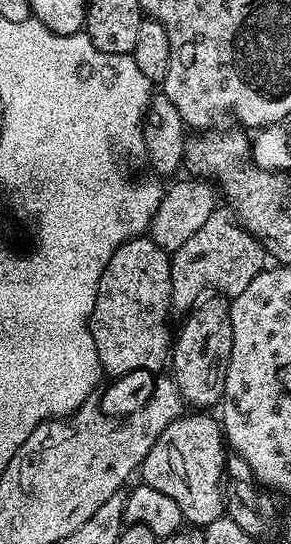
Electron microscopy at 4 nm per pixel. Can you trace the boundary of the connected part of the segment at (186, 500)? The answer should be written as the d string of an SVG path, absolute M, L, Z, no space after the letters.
M187 412L171 421L149 448L141 467L142 481L170 496L195 528L206 528L225 514L225 439L220 423L207 414Z

